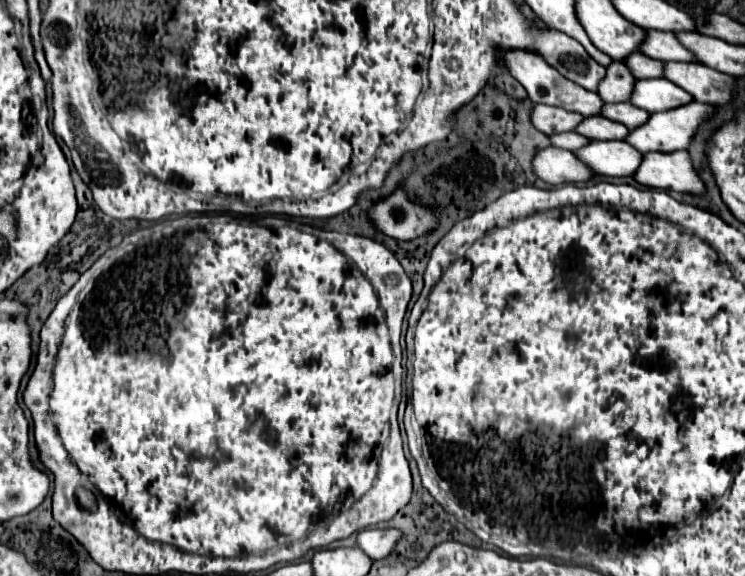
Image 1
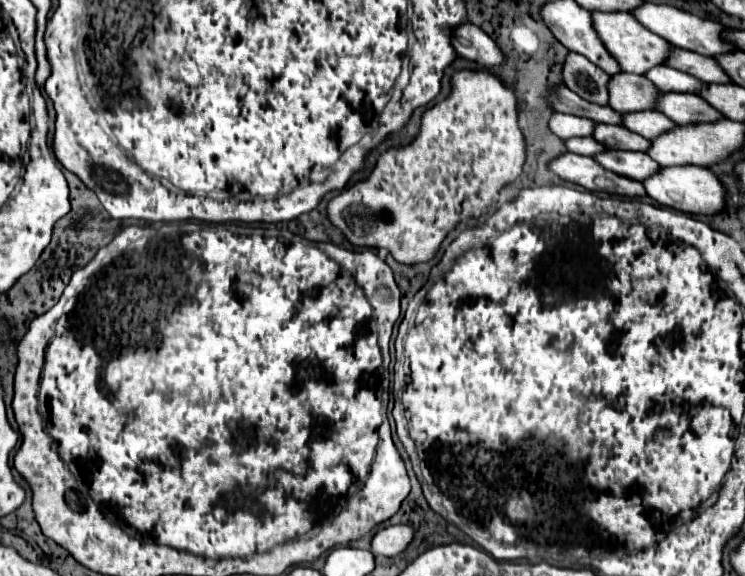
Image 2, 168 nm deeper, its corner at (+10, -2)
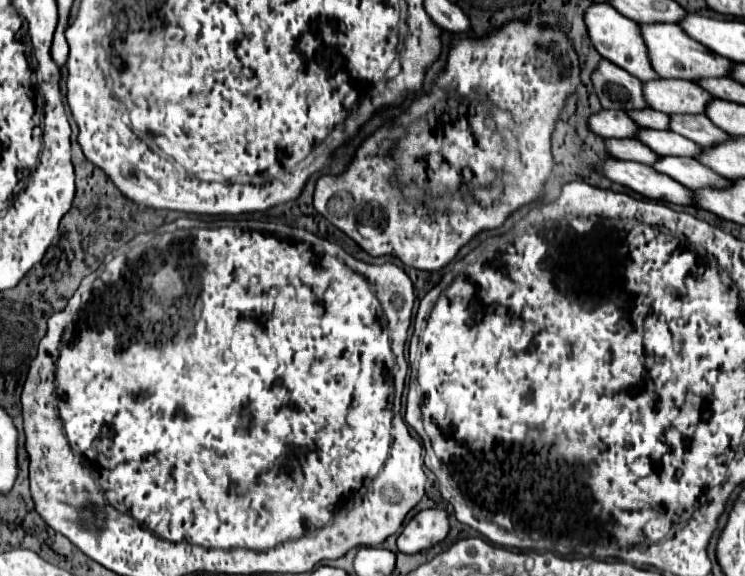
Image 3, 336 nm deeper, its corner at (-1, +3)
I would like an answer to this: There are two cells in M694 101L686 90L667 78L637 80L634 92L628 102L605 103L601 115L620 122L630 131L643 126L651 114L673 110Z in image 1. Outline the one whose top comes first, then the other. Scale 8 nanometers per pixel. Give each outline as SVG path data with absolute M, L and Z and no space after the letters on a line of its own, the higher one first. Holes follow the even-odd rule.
M667 78L637 80L629 102L651 114L673 110L694 101L686 90L670 82Z
M622 102L617 104L605 103L601 115L610 120L620 122L630 131L643 126L650 119L651 112L634 106L631 102Z

